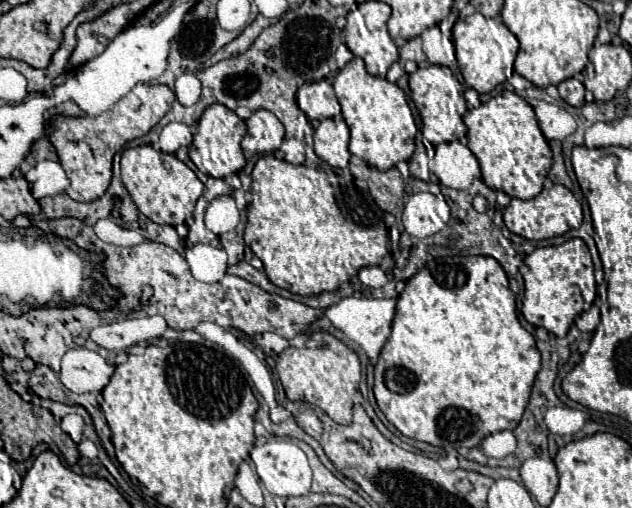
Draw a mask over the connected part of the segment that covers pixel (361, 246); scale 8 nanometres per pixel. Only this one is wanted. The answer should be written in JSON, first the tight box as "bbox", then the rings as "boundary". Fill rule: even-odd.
{"bbox":[244,156,388,296],"boundary":[[[262,156],[252,170],[252,202],[248,206],[248,222],[244,242],[262,260],[268,280],[292,294],[314,296],[320,292],[336,290],[342,282],[366,266],[378,266],[388,254],[388,228],[382,220],[382,210],[368,192],[360,190],[358,208],[338,208],[336,202],[337,175],[322,169],[294,165],[274,156]]]}

